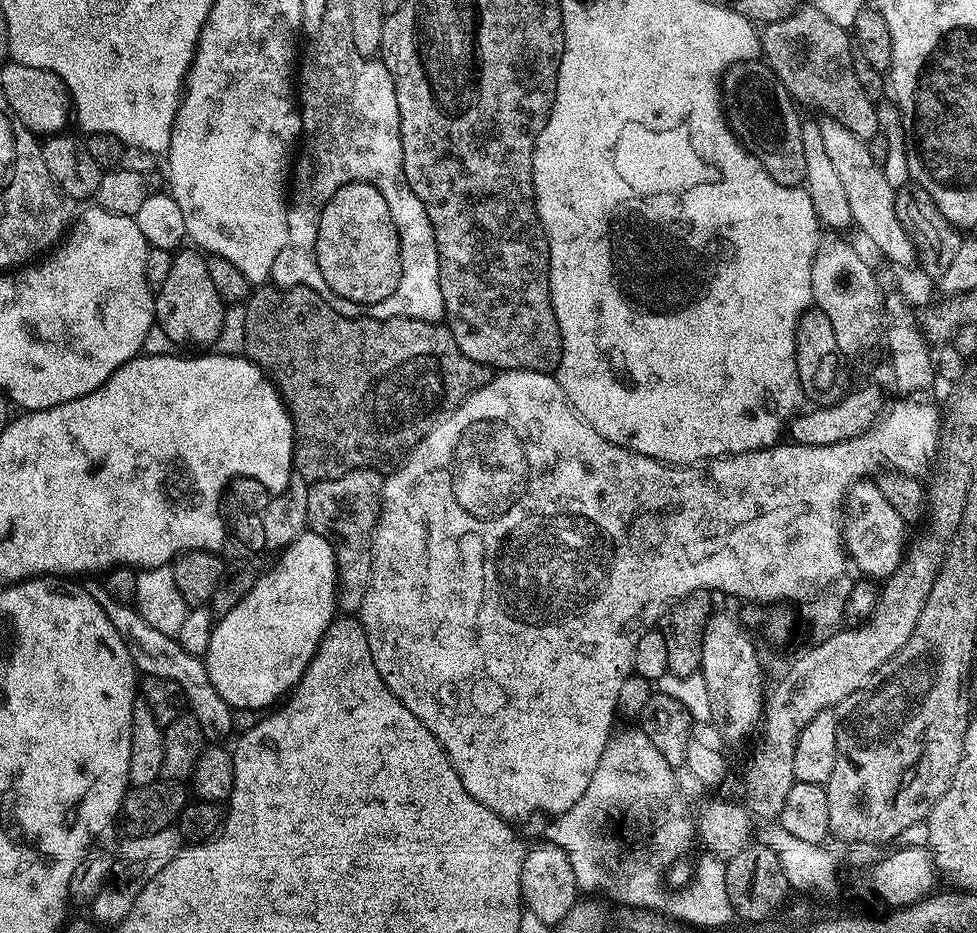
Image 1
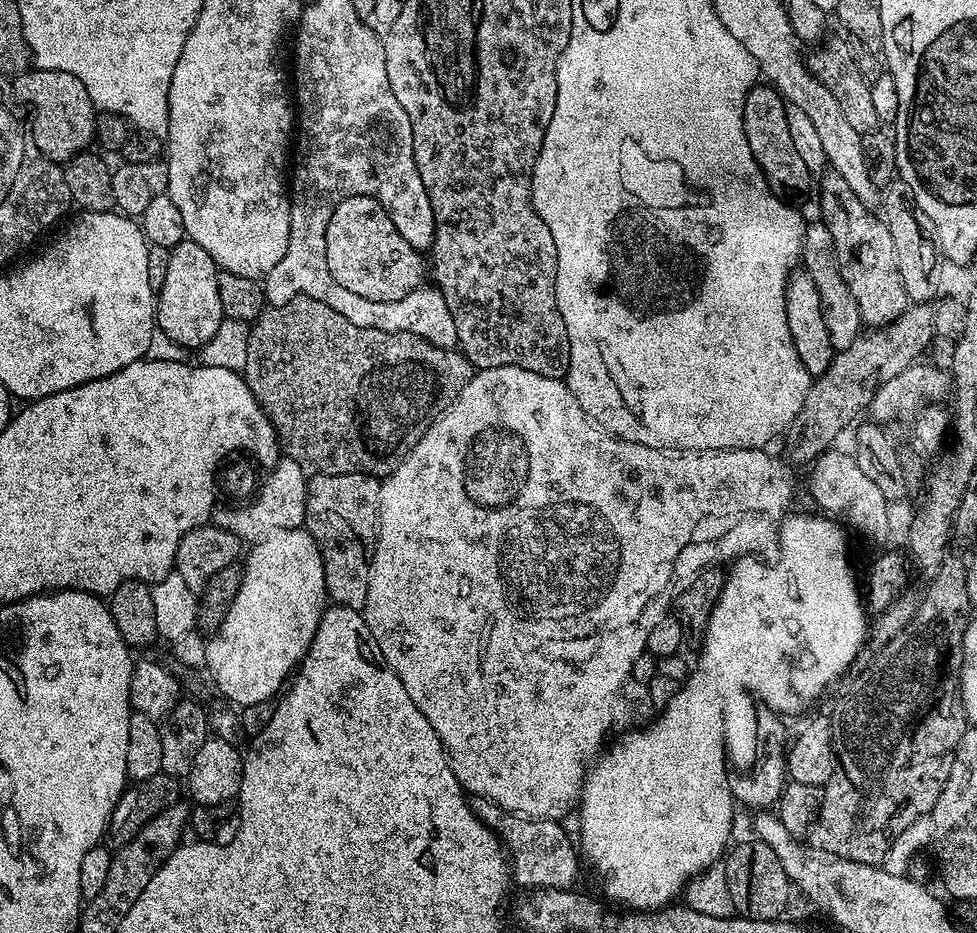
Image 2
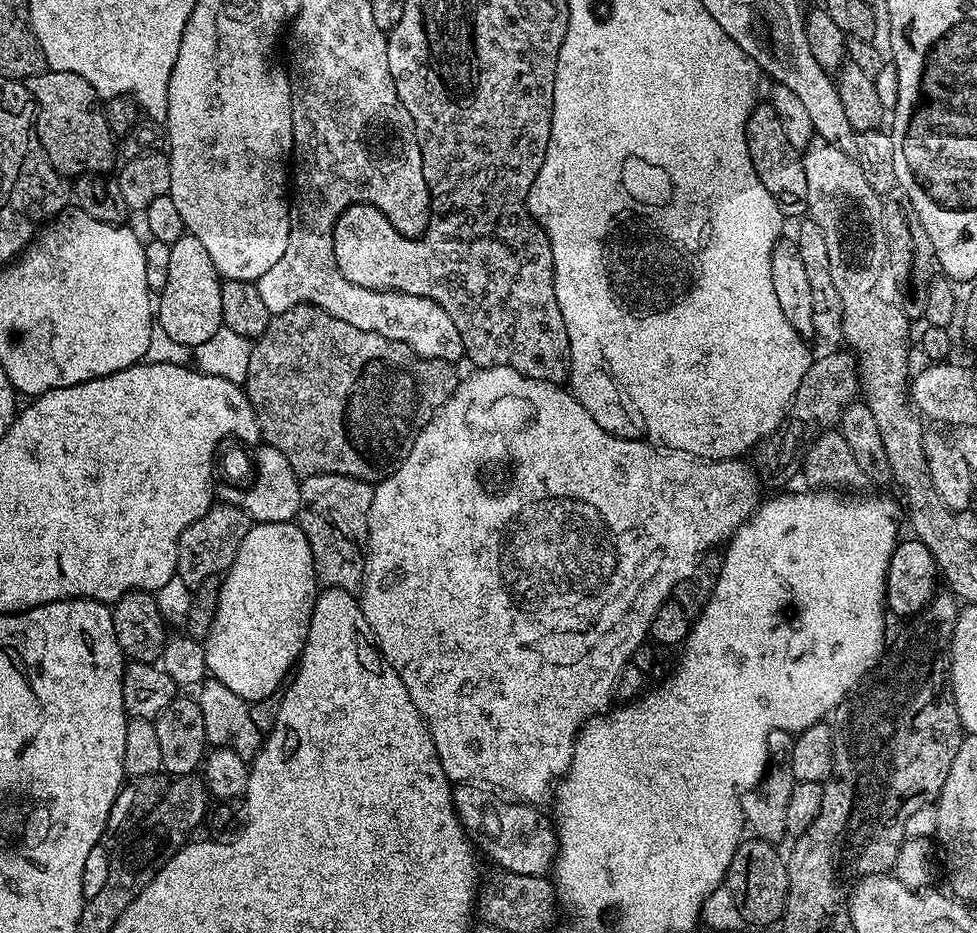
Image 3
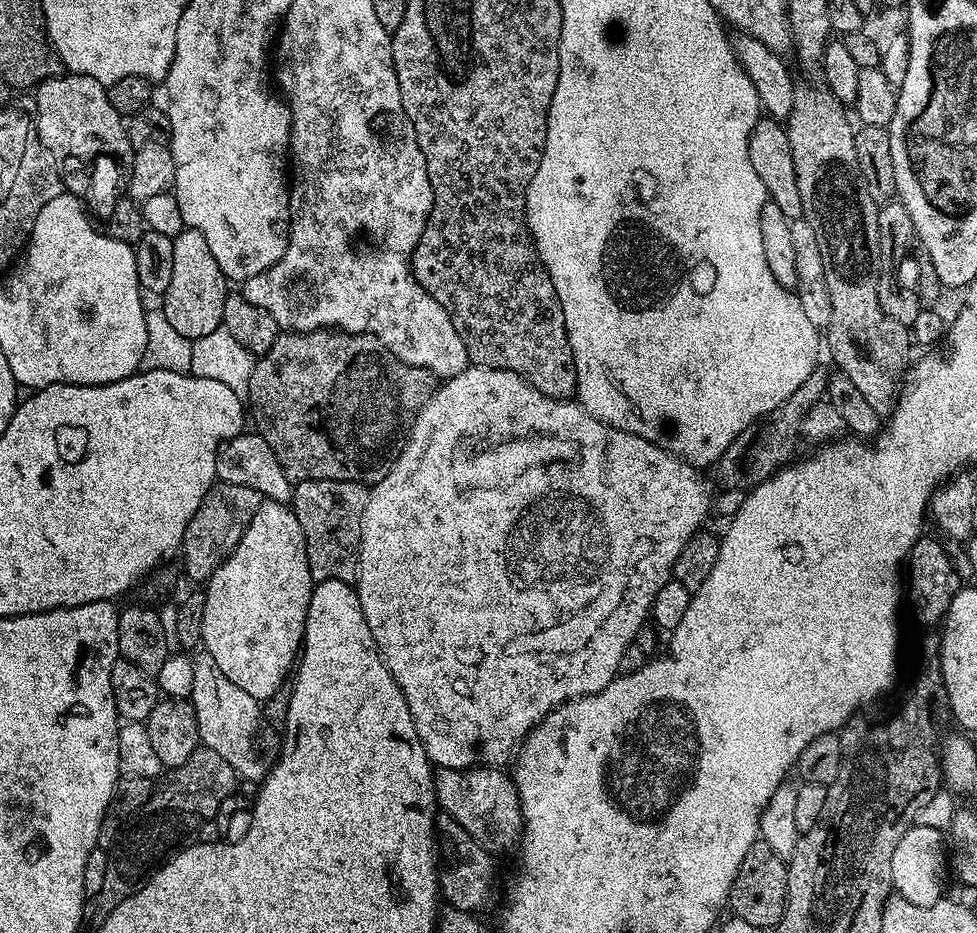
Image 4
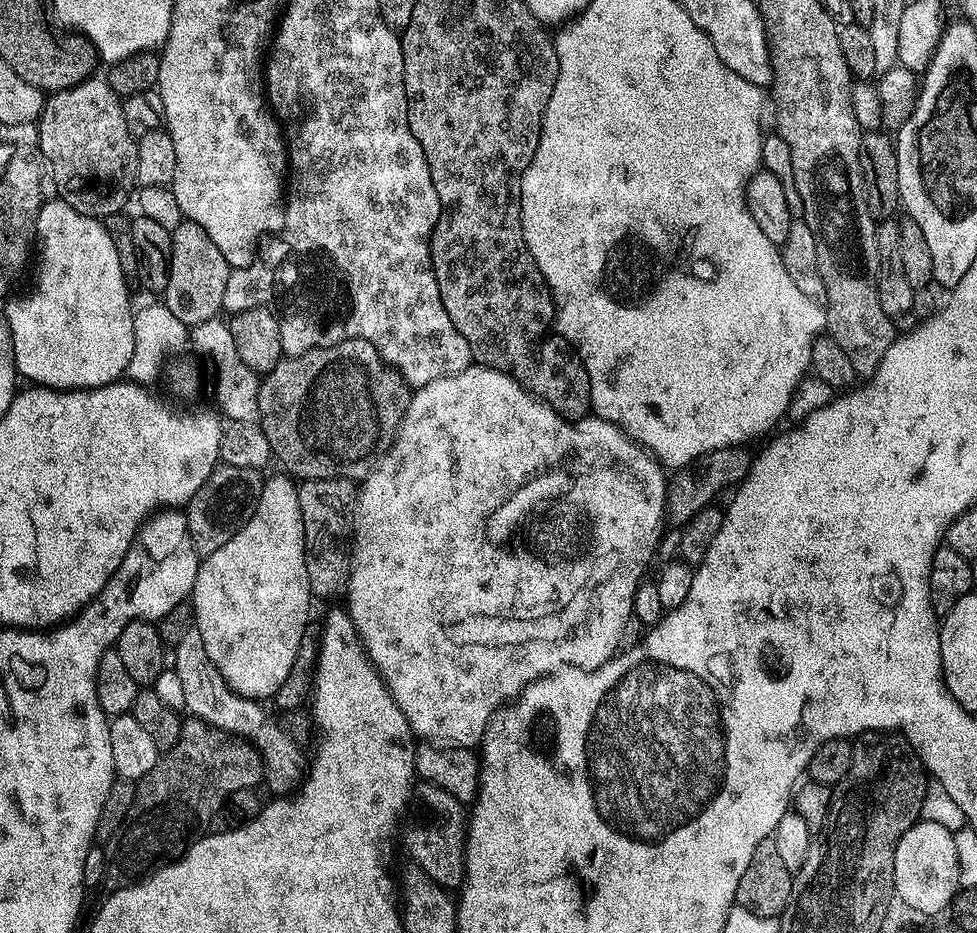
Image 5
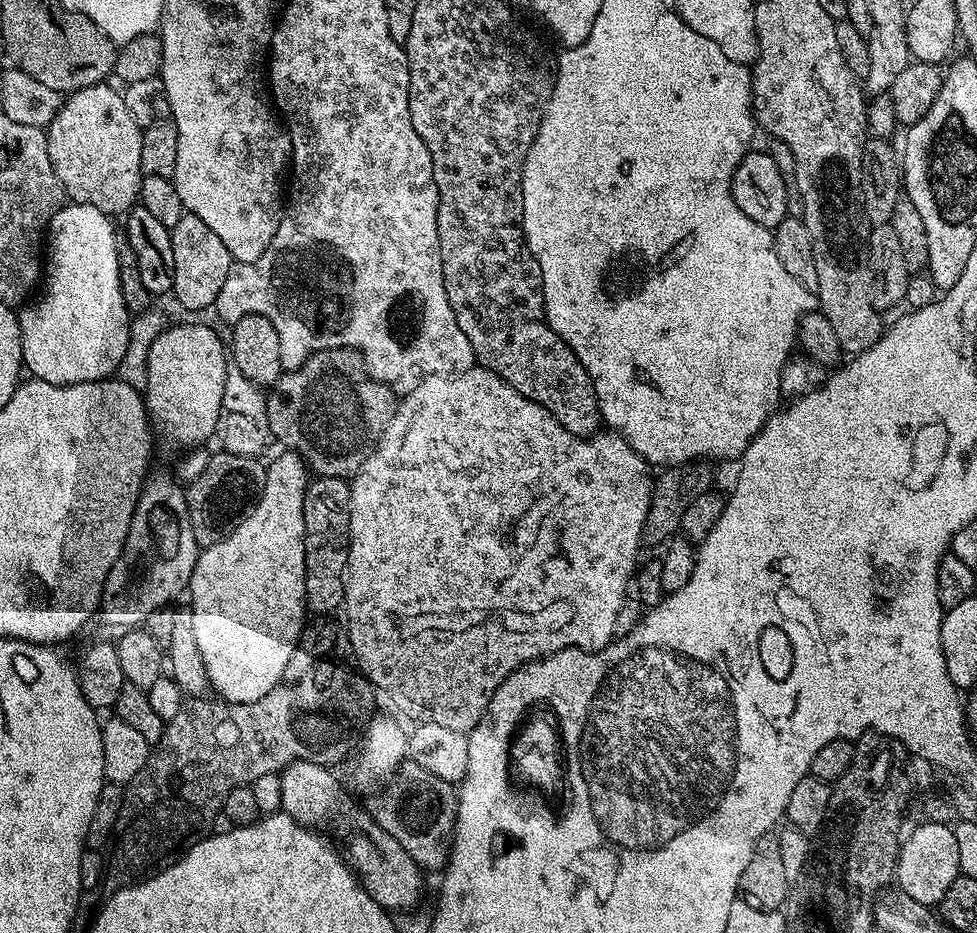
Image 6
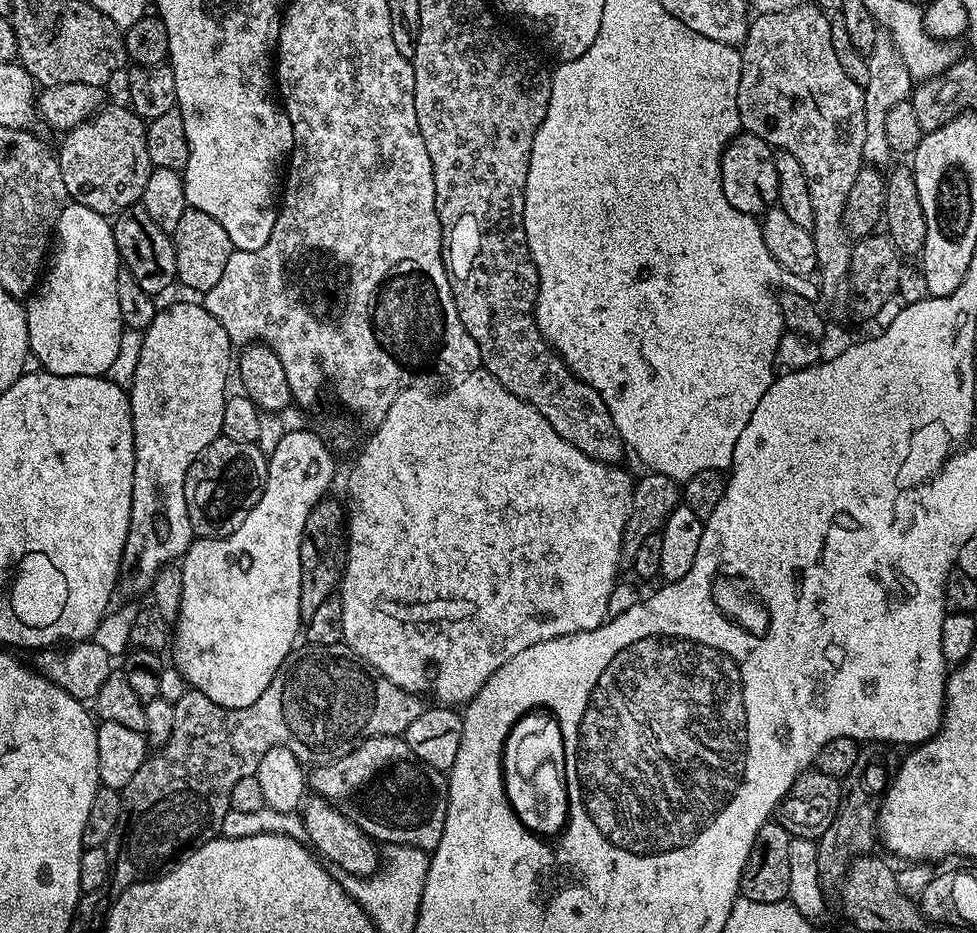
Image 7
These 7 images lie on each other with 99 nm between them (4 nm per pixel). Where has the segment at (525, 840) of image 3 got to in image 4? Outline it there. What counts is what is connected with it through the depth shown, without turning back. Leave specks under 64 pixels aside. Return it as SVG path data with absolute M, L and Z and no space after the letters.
M477 766L475 768L441 768L434 772L434 790L439 811L445 816L454 818L466 834L470 834L486 852L501 854L507 848L515 849L520 843L524 831L524 819L520 809L520 795L516 789L513 777L508 776L496 766Z

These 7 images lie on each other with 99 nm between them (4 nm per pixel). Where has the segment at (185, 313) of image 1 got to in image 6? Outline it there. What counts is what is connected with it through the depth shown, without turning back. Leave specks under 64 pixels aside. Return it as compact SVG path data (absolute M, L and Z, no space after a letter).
M185 212L182 218L178 218L178 226L174 226L170 231L174 246L171 295L176 296L177 302L188 312L200 312L203 308L211 309L218 298L218 290L222 290L223 284L226 283L226 274L230 274L234 263L230 250L226 250L226 242L222 242L222 238L218 238L218 234L214 234L214 230L210 230L210 226L206 226L206 222L202 222L202 218L198 218L192 212Z

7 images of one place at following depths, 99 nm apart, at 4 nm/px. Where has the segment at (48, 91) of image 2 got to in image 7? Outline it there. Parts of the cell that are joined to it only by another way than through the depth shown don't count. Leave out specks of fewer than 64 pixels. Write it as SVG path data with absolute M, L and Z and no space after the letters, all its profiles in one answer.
M105 106L85 124L72 128L58 148L62 182L66 182L68 199L98 214L115 218L122 210L143 201L146 182L153 167L146 154L148 129L131 107Z

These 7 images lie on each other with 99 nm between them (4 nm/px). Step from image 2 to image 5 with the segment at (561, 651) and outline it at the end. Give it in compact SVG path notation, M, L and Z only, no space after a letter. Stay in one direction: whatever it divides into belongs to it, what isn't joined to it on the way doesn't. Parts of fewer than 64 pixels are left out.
M469 366L453 376L419 385L413 391L392 449L376 469L364 477L358 488L346 611L354 622L364 651L372 659L372 665L380 671L384 685L421 741L437 748L475 749L483 741L484 732L497 713L536 680L561 669L591 670L616 655L622 629L633 615L635 592L649 575L648 567L664 536L668 481L660 461L647 448L640 447L619 424L584 418L577 426L559 416L537 396L531 396L521 384L514 382L514 378L493 368Z

